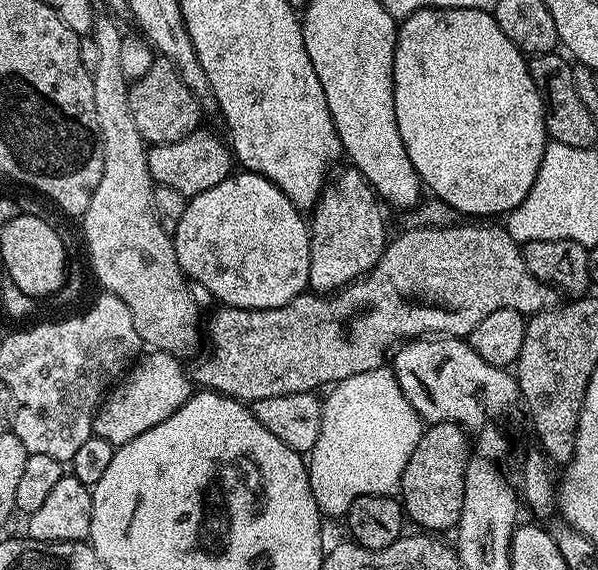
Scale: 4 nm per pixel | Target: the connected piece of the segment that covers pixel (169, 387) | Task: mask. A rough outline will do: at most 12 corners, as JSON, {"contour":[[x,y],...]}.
{"contour":[[154,350],[107,393],[93,435],[117,448],[194,392],[183,363]]}

